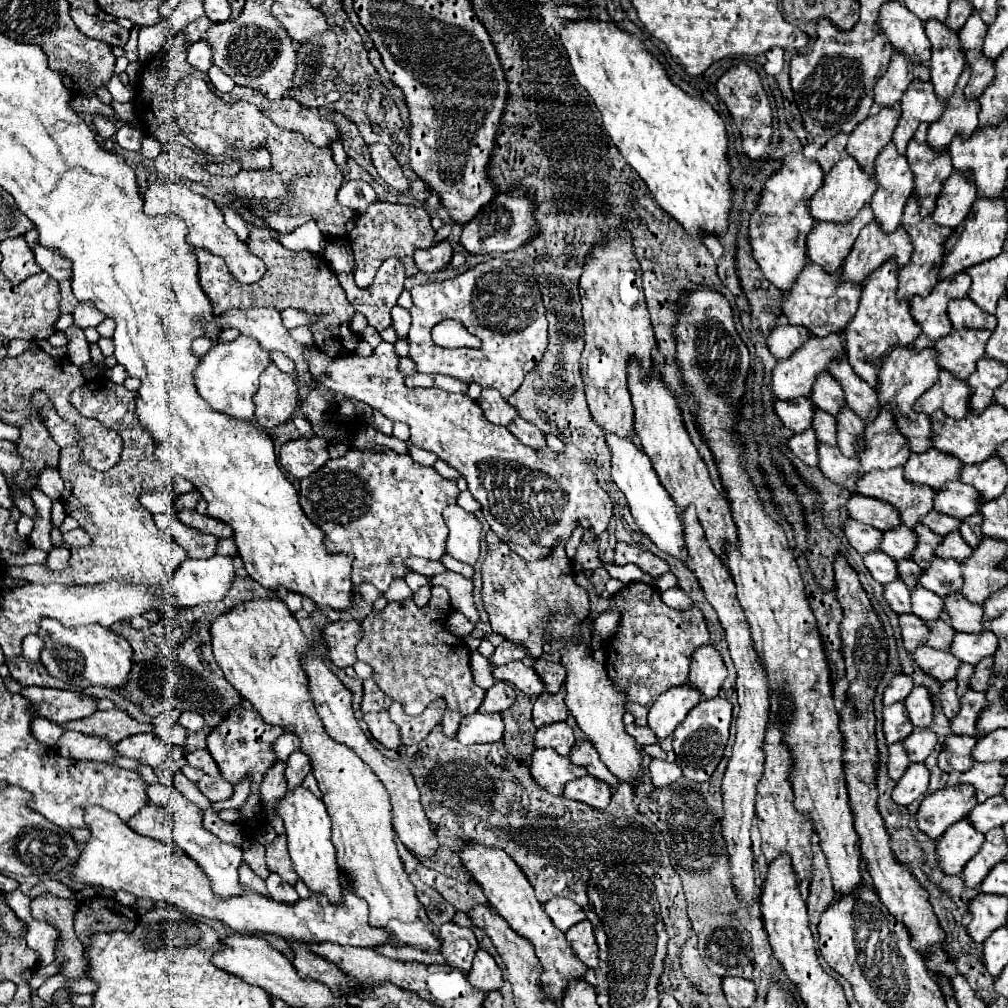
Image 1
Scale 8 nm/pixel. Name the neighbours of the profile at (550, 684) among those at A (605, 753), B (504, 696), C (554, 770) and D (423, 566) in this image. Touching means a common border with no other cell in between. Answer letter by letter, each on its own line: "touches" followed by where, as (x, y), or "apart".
A: touches (565, 672)
B: apart
C: apart
D: apart

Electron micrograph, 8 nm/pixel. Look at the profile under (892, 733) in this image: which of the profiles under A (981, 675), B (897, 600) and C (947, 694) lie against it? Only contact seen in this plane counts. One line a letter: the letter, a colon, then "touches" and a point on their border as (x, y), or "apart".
A: apart
B: apart
C: apart

